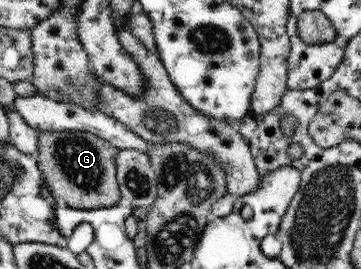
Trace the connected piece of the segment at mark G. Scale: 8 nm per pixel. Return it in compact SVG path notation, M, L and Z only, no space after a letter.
M56 130L39 133L36 157L45 183L61 204L77 210L91 210L119 205L121 190L114 161L118 152L112 143L90 132Z

